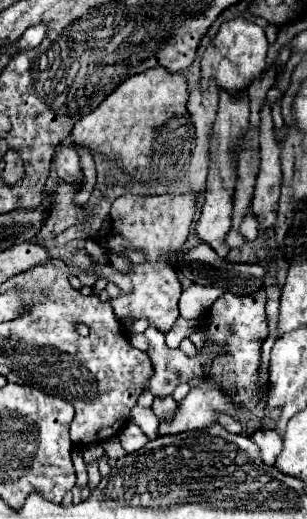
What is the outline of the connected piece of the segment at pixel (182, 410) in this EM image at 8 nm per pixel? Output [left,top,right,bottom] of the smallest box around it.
[159,381,237,435]

